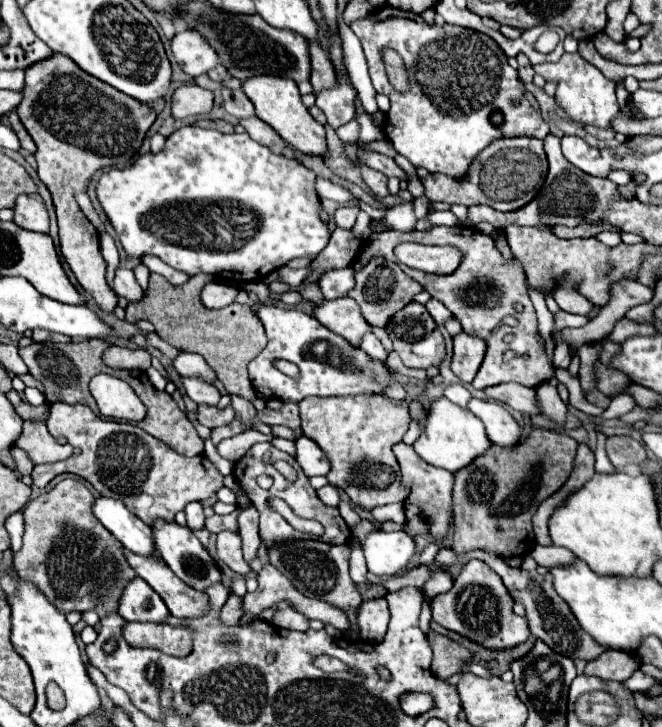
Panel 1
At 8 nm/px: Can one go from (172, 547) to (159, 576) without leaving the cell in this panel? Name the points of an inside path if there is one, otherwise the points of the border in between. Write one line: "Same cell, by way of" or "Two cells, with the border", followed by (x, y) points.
Two cells, with the border (158, 556), (169, 566), (169, 571), (172, 571), (173, 575), (178, 576), (182, 582), (185, 582), (189, 587), (195, 588), (197, 591), (204, 591)

